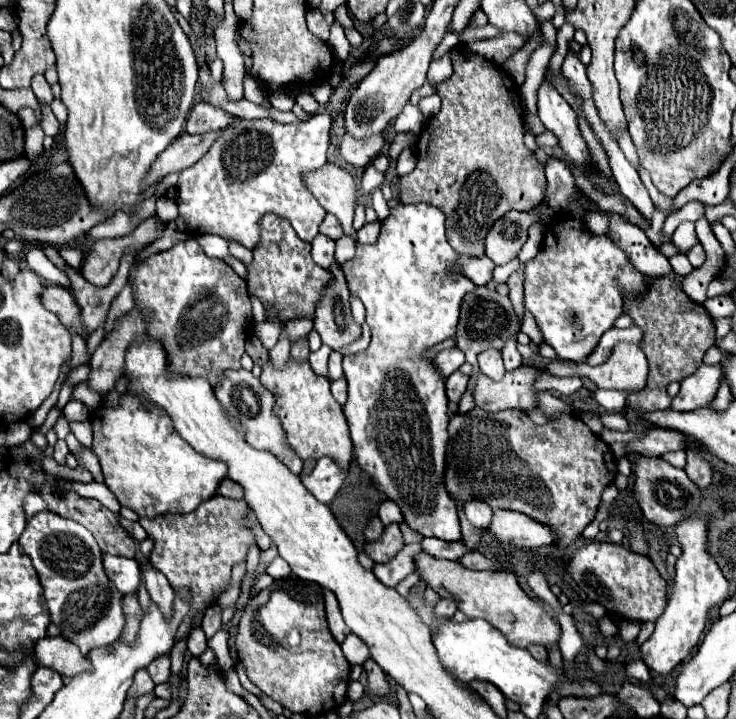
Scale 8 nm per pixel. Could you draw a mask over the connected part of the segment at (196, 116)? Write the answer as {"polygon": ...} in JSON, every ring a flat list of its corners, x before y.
{"polygon":[[198,102,192,106,188,120,186,120,186,132,188,134,204,134,204,132,212,132,212,130,220,130,224,128,224,124,228,124,228,120,232,120,232,114,214,108,206,102]]}

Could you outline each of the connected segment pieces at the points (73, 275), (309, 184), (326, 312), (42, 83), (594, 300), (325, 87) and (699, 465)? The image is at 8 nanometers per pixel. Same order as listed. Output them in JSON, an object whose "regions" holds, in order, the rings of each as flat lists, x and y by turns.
{"regions":[[[141,251,134,253,126,253,126,256,122,258,120,262,120,268,116,272,116,276,112,278,112,282,104,288,98,288,90,282,86,282,83,276,80,276,72,266,66,266,66,274,72,282,72,292,74,292,74,298,76,302,80,304,82,308,82,316,84,316,84,324,88,328,88,334,92,330,96,330,104,320,106,320,106,314,108,314,108,308,114,300,114,296,122,290,122,286,126,284,128,280,128,272,130,272,130,266,134,262,134,258]],[[326,162,324,168,308,172,308,176,304,176,304,184,312,192,312,196,316,196,316,200,324,206,324,210,340,220,346,236,356,240,352,218,354,218,358,188,354,184,354,178,336,164]],[[332,264,330,272,334,280,326,286,324,298,316,308,314,330,320,334,324,344,332,350,340,350,360,338,360,326,354,322,350,312,350,290,340,264]],[[42,74,34,76,34,80,32,80,32,90,34,90,34,94,36,94,36,98,38,98,40,102,44,102,44,104,50,104,50,102,52,102,50,84,46,82,46,78,44,78]],[[556,214,550,228,546,230,544,246,534,260,526,264,526,308,534,314,546,344,550,344,558,358,570,362,584,362,590,352,596,348,600,336,614,326,614,320,622,314,622,296,620,292,628,292,628,296,636,296,636,292,644,292,646,276,638,272,626,258,626,254,608,238,592,234,584,222,572,220,568,214]],[[321,82,314,87,312,95,320,105,325,105,329,102,332,93,332,87,328,82]],[[700,444,692,446,686,450,688,462,686,462,686,474,690,480,694,480,702,489,706,489,711,483,713,478,713,469,702,456,700,456]]]}

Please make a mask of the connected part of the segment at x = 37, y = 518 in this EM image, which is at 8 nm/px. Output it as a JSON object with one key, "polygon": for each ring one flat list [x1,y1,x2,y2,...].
{"polygon":[[48,510,38,512,26,522,20,544,32,558,52,622,62,628,64,638,72,640,84,656,92,648,108,646,118,640,124,628,124,612,120,606,122,594,104,574,102,550,82,524]]}

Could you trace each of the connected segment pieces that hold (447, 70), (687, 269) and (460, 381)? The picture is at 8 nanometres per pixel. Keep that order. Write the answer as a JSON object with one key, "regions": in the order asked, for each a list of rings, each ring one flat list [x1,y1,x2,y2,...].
{"regions":[[[450,52,445,54,442,58,432,62,428,68,428,80,432,80,432,84,436,82,442,82,452,75,453,68,451,58,449,58]],[[676,254,673,257,669,258,669,262,676,274,681,276,686,276,692,272,694,269,690,264,686,255]],[[460,370,452,372,448,378,446,378,446,394,448,394,448,400,458,404,460,402,460,396,466,392,466,384,468,384,468,376,462,374]]]}

